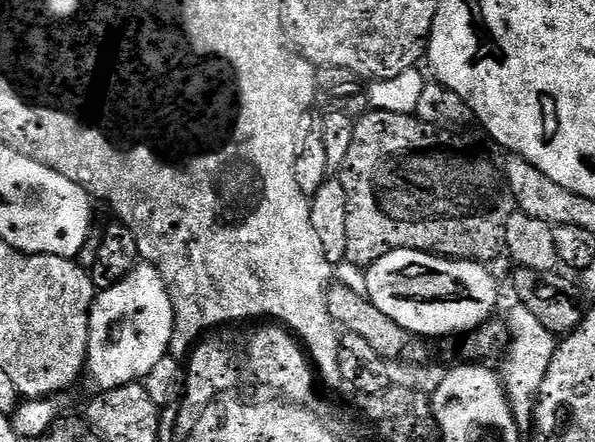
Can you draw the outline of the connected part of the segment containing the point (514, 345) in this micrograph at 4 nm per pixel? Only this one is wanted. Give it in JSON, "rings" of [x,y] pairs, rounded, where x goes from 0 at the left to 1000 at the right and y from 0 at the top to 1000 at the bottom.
{"rings":[[[866,686],[854,722],[854,749],[857,776],[847,799],[840,848],[845,869],[850,871],[850,898],[857,905],[857,925],[864,932],[864,946],[872,962],[884,964],[892,957],[899,912],[909,889],[911,867],[921,846],[921,828],[931,808],[934,765],[903,719],[894,713],[879,688]]]}

